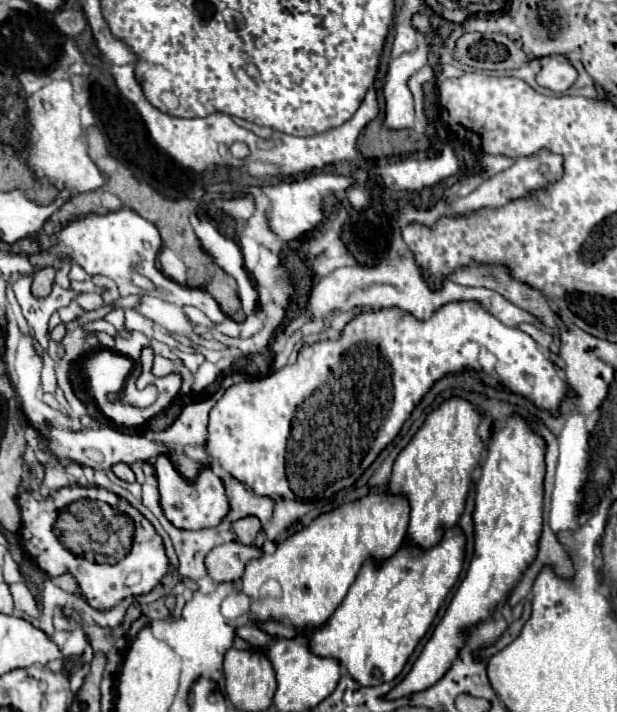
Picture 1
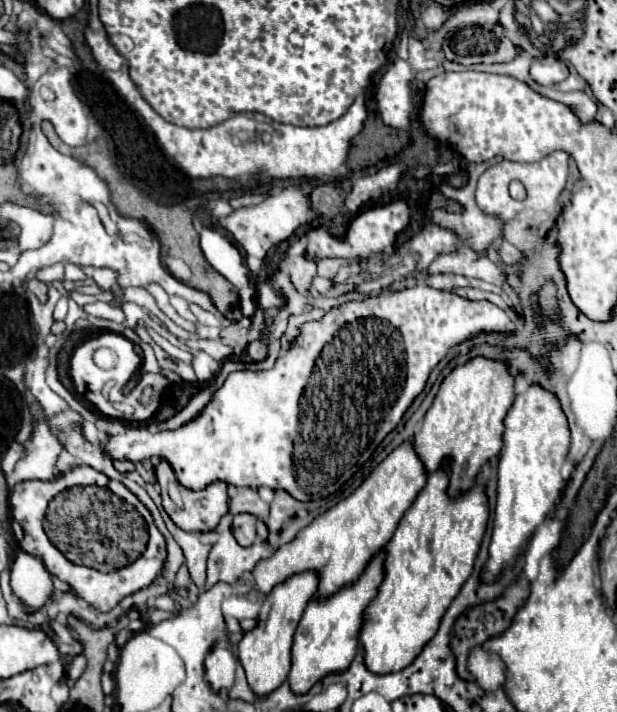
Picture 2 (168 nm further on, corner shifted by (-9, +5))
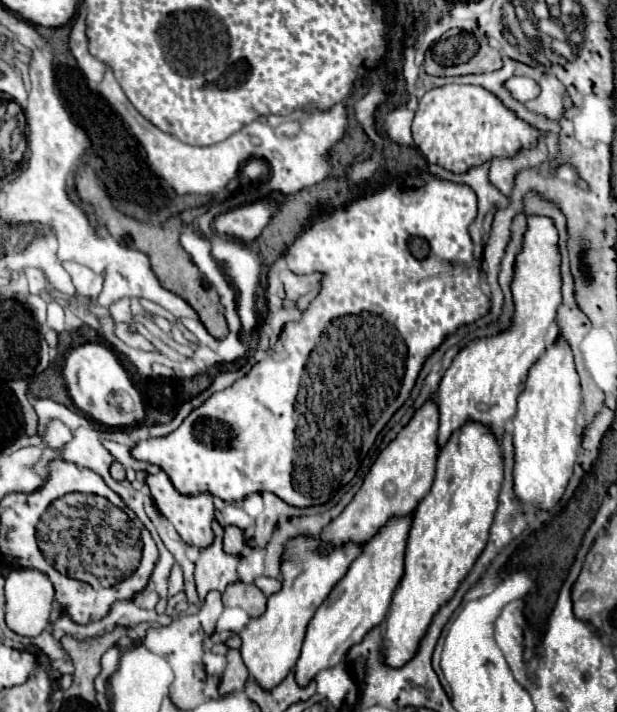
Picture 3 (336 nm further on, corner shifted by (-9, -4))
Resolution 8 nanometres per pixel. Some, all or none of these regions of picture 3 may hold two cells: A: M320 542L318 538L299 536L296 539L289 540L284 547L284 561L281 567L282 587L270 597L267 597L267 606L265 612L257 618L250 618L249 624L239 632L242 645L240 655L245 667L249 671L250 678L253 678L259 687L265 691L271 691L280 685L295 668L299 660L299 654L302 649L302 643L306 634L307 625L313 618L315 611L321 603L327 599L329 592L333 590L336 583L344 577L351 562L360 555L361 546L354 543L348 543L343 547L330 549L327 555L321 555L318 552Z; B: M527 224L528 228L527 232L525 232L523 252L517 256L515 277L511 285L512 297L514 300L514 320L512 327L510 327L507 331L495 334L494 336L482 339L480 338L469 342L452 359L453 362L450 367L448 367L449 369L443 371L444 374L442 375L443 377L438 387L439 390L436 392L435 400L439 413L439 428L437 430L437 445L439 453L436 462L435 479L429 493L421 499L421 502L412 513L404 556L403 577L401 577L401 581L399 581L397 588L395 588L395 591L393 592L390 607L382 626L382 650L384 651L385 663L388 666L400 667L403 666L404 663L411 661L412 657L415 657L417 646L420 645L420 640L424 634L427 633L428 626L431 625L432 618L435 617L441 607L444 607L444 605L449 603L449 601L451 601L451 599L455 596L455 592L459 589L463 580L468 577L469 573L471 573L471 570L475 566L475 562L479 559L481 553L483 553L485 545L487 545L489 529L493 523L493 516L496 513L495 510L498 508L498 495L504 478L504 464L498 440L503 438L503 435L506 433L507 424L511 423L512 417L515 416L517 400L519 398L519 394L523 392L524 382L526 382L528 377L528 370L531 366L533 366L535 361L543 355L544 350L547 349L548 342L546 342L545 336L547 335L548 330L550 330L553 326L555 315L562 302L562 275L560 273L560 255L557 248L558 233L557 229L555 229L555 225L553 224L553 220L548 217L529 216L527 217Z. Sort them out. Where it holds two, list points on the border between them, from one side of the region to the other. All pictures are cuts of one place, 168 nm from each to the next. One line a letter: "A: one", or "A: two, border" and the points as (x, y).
A: one
B: two, border (497, 440), (482, 424), (469, 421), (457, 428), (440, 450)

